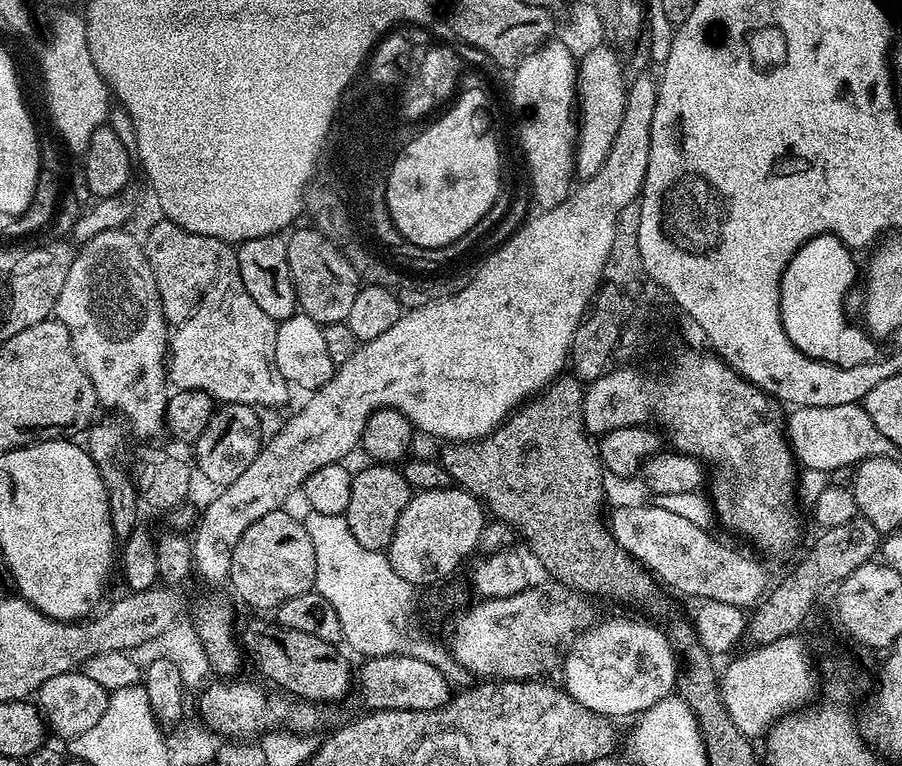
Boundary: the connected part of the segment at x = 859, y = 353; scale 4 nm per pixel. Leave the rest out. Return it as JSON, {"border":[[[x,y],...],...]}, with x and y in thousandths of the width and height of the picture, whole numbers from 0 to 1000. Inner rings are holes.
{"border":[[[907,307],[882,328],[865,366],[865,409],[873,439],[887,460],[900,470],[909,470],[936,482],[968,474],[973,465],[968,440],[953,426],[951,428],[938,423],[936,415],[936,392],[949,363],[949,345],[945,334],[946,328],[927,308]]]}

